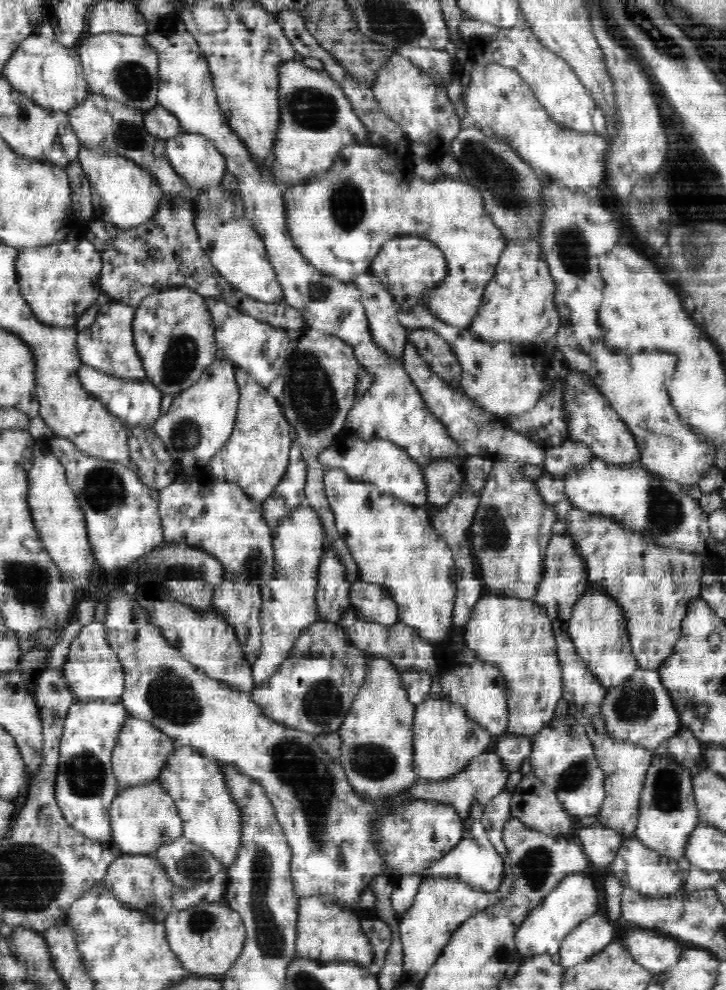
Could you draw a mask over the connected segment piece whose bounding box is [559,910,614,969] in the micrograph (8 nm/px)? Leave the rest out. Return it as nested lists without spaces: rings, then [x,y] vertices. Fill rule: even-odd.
[[[598,910],[590,918],[576,925],[564,938],[559,955],[561,966],[567,969],[587,961],[591,956],[605,950],[614,940],[614,926],[604,910]]]

